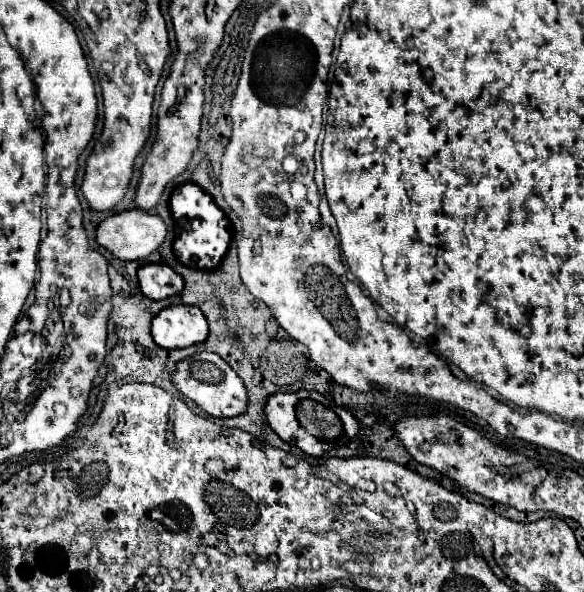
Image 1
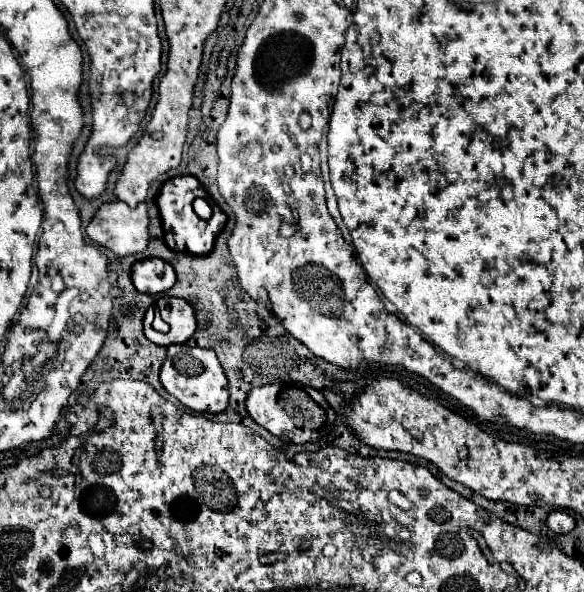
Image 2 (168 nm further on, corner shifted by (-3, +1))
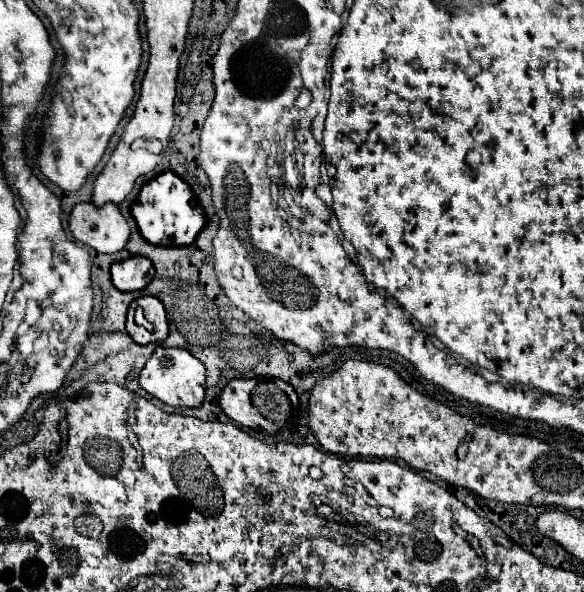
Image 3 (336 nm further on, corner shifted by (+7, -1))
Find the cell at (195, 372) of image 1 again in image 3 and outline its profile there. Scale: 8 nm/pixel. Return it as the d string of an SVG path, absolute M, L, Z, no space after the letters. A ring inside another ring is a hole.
M157 346L153 356L147 360L139 384L145 388L153 398L159 398L161 402L169 406L179 408L199 408L205 402L205 366L195 356L191 356L183 348L165 348Z

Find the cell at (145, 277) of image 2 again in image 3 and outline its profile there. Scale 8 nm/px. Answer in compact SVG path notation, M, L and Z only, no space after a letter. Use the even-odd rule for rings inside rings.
M131 256L111 266L111 280L115 288L119 288L121 292L143 290L153 278L155 278L155 268L151 260L143 256Z

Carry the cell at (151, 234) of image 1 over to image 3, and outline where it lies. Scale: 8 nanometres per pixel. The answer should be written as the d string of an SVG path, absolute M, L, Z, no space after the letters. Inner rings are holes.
M93 202L77 204L69 218L69 230L75 240L101 254L121 252L129 242L129 224L119 206L111 202L103 208Z

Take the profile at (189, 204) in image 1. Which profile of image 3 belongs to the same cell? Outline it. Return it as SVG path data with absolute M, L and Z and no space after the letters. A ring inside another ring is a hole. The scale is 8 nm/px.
M167 170L141 188L131 208L131 214L137 220L137 226L143 238L149 240L151 244L175 246L175 248L189 246L195 242L195 238L199 236L199 232L205 228L205 222L207 222L203 208L199 208L199 204L193 204L193 198L195 196L189 184L181 180L175 172Z

